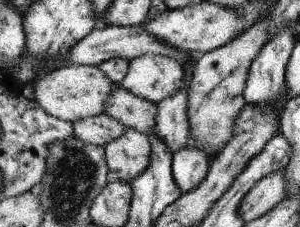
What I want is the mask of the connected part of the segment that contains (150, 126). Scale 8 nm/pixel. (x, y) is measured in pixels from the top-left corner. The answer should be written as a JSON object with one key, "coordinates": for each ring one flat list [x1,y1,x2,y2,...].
{"coordinates":[[121,84,106,106,107,115,118,119,119,122,131,130,138,130,141,134,154,134,158,125,158,107,147,99,125,90]]}

